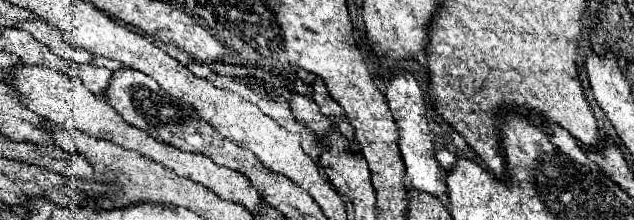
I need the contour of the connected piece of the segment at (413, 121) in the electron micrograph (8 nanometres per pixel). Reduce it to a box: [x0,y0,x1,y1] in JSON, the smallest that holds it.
[384,72,448,198]

